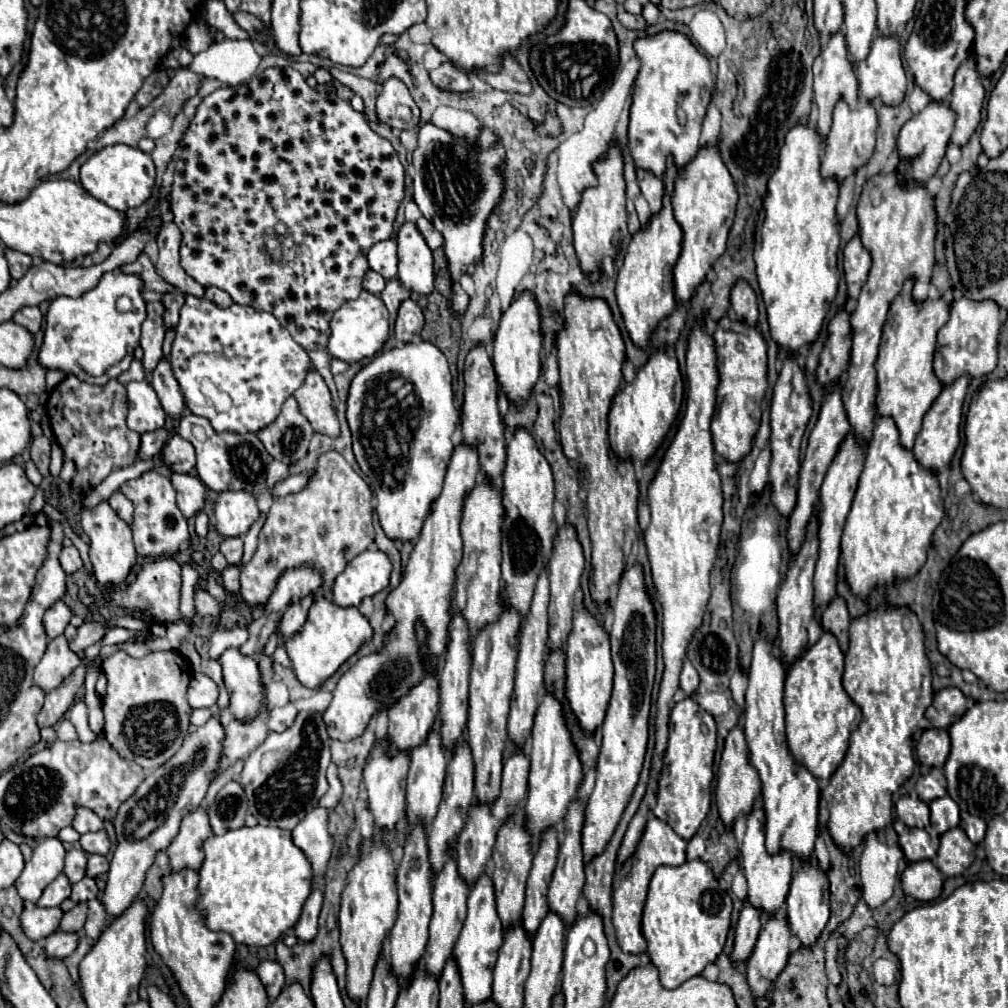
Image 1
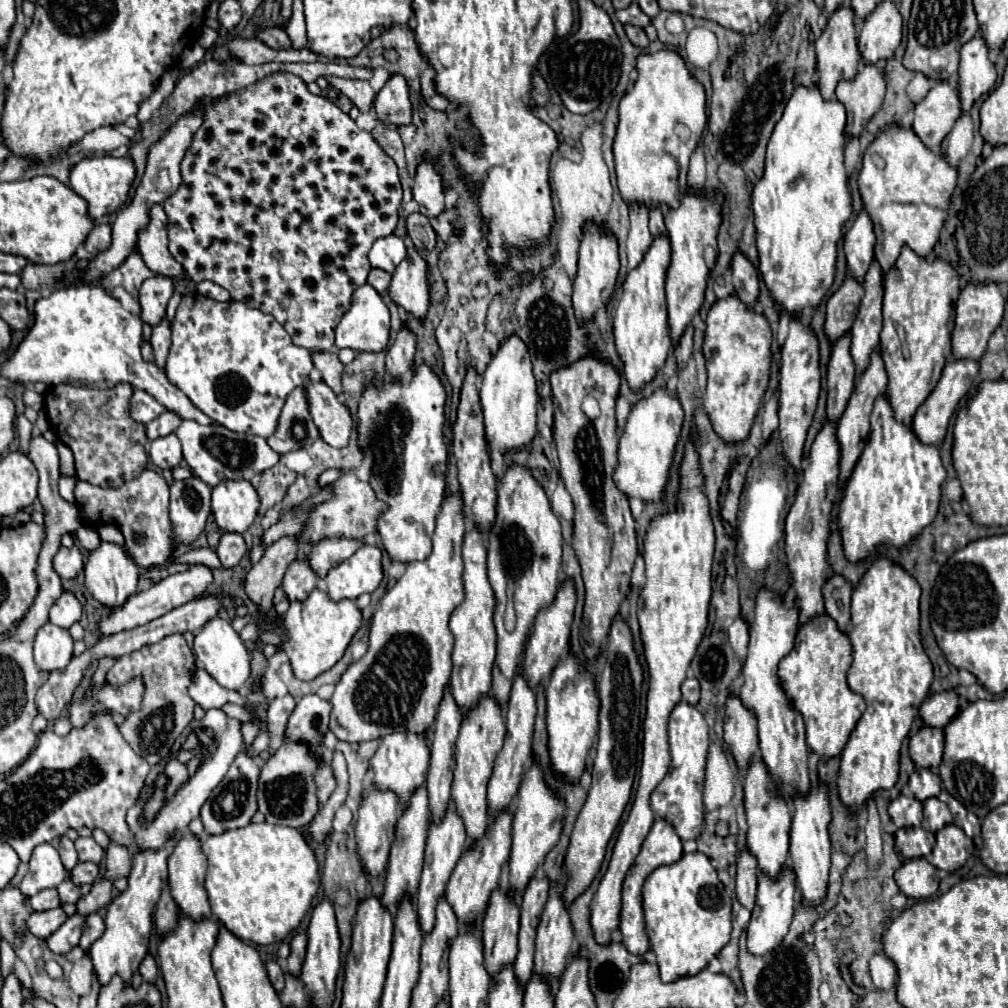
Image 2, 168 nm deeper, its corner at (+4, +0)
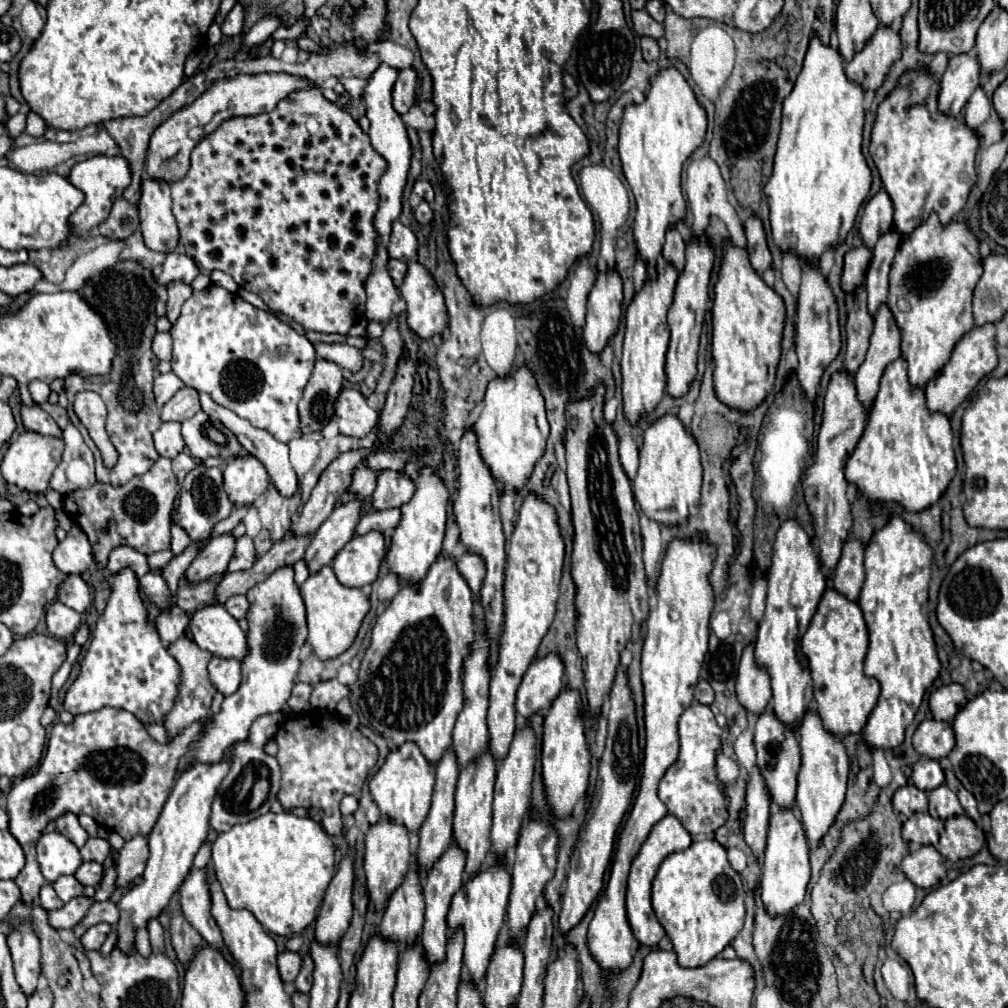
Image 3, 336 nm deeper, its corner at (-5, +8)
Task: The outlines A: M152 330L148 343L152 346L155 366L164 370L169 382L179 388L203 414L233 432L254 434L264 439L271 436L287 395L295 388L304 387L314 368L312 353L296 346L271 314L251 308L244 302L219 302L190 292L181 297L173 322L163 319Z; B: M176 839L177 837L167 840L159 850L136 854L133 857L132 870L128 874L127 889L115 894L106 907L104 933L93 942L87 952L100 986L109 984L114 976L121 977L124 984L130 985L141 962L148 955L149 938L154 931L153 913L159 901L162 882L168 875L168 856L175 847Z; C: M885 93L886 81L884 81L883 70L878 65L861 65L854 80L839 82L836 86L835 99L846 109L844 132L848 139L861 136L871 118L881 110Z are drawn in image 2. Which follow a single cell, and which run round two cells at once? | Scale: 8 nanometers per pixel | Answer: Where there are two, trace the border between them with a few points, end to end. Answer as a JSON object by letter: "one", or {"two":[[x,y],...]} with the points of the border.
{"A":{"two":[[170,323],[171,340],[164,369]]},"B":"one","C":"one"}

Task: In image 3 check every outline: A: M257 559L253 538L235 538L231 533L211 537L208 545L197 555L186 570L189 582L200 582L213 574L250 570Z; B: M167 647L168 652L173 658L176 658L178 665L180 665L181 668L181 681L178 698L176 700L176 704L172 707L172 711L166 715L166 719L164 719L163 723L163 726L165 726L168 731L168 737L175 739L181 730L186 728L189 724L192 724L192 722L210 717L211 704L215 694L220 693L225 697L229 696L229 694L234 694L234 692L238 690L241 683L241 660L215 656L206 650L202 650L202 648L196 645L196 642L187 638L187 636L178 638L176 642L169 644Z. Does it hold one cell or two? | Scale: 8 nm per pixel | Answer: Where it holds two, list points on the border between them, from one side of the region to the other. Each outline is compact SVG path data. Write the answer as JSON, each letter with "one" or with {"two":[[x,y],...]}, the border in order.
{"A":{"two":[[236,538],[234,551],[226,566],[227,572]]},"B":{"two":[[213,655],[206,666],[211,683],[217,692]]}}

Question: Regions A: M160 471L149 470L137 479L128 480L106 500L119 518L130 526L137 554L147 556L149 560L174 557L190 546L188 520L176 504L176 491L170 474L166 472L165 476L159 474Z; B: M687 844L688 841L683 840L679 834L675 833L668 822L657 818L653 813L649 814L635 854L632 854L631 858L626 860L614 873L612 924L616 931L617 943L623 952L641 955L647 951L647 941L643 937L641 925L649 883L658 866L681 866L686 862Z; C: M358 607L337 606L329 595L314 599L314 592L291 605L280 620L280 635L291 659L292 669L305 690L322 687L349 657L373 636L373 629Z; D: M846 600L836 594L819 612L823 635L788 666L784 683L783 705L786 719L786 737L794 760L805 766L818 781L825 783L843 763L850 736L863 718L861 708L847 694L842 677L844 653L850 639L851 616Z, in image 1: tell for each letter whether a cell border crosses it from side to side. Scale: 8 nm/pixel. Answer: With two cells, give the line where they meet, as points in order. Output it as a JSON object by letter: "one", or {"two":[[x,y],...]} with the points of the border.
{"A":{"two":[[117,491],[120,491],[132,504],[133,519],[130,526]]},"B":"one","C":{"two":[[314,599],[308,608],[306,619],[301,628],[285,639]]},"D":{"two":[[823,631],[828,630],[836,637],[839,649],[843,653]]}}

